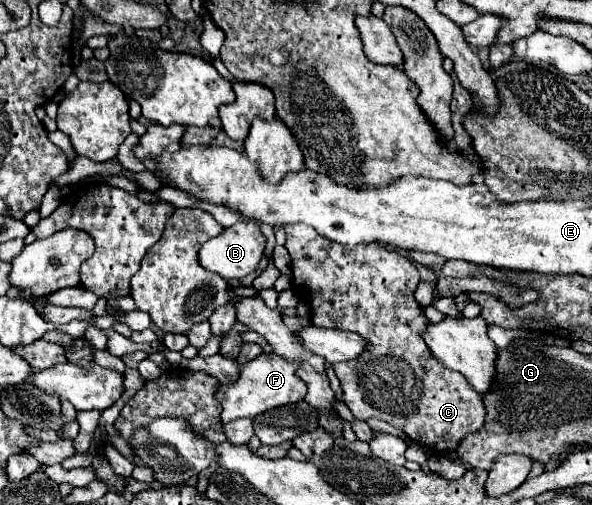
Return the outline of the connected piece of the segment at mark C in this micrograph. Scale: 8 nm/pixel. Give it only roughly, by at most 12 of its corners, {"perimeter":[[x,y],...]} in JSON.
{"perimeter":[[285,227],[311,323],[369,341],[345,403],[455,451],[481,395],[433,359],[415,263]]}

